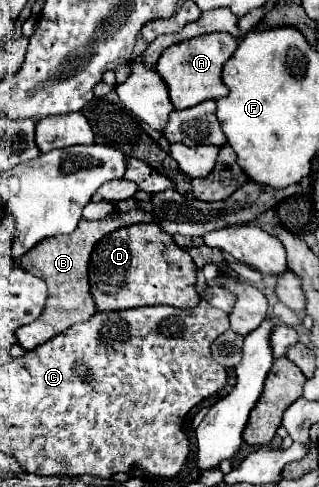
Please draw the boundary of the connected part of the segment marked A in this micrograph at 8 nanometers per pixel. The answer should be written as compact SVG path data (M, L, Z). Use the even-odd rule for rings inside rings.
M206 33L190 41L182 41L168 47L160 55L156 69L168 85L168 95L170 95L170 101L174 103L174 109L188 109L206 99L226 97L228 87L222 81L222 67L236 51L236 47L238 47L236 37L228 33Z

